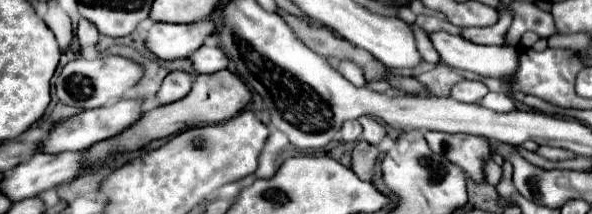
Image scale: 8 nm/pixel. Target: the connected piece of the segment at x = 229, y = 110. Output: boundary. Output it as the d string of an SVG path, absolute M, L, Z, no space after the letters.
M227 69L211 73L211 75L197 75L195 83L193 83L193 89L191 89L191 93L187 97L179 99L177 103L161 105L161 107L155 107L155 109L143 113L131 127L127 127L127 131L115 135L113 139L103 139L101 143L95 143L93 147L89 147L83 153L83 167L89 169L89 167L109 159L115 153L141 149L143 145L147 145L153 139L169 137L169 135L175 135L175 133L179 133L183 129L189 129L189 127L227 121L227 119L235 117L235 113L239 113L249 99L251 99L251 93L245 87L245 83L235 73L231 73Z

